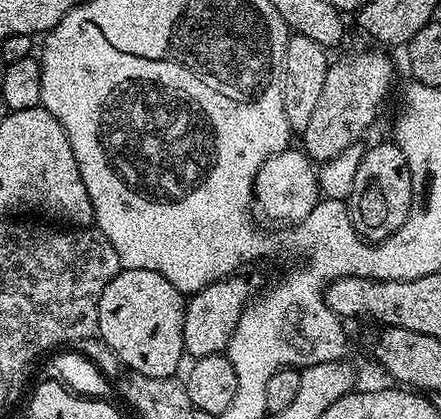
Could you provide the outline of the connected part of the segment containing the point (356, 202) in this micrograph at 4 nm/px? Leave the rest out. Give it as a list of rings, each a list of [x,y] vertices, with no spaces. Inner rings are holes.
[[[376,144],[365,147],[364,156],[358,163],[358,172],[355,175],[353,192],[350,197],[350,211],[352,225],[356,232],[365,241],[379,242],[385,240],[390,234],[394,234],[406,222],[406,214],[410,214],[412,205],[412,166],[410,157],[402,154],[399,144]]]

